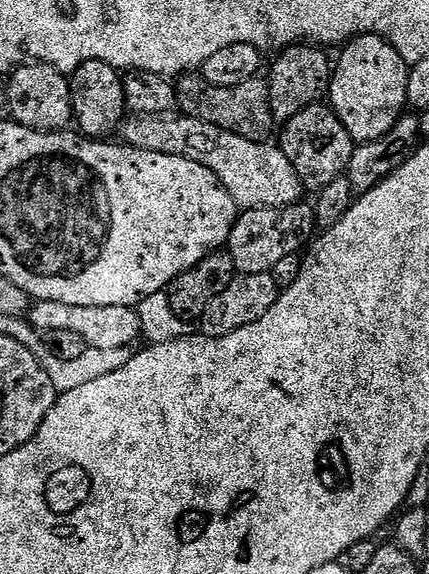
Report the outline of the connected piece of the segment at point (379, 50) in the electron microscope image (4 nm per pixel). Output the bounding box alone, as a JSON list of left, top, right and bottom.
[328,37,410,144]

